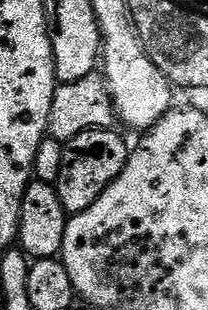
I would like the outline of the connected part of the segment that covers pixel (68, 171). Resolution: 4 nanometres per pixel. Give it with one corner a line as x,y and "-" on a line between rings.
103,129
101,131
85,131
72,137
62,149
62,164
56,190
60,197
60,205
65,209
67,216
79,215
88,209
88,205
96,202
96,197
120,177
131,148
117,135
117,130

